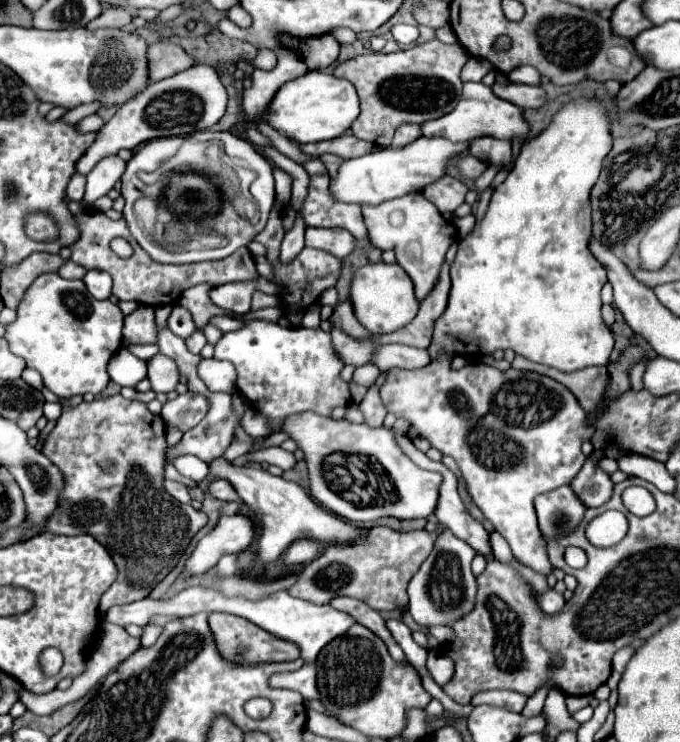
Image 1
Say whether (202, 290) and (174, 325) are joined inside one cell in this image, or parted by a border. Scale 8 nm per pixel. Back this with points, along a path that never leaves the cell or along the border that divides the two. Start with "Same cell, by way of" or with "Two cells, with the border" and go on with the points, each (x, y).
Two cells, with the border (178, 304), (181, 304), (183, 307), (186, 307), (193, 314), (193, 321), (194, 324), (197, 324), (198, 330)

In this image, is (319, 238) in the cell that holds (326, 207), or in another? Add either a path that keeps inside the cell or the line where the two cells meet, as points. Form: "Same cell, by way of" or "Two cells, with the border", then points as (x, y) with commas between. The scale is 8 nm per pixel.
Two cells, with the border (306, 227), (343, 228), (347, 231), (350, 231), (353, 234), (353, 237), (355, 237), (355, 239), (357, 239), (360, 244)

